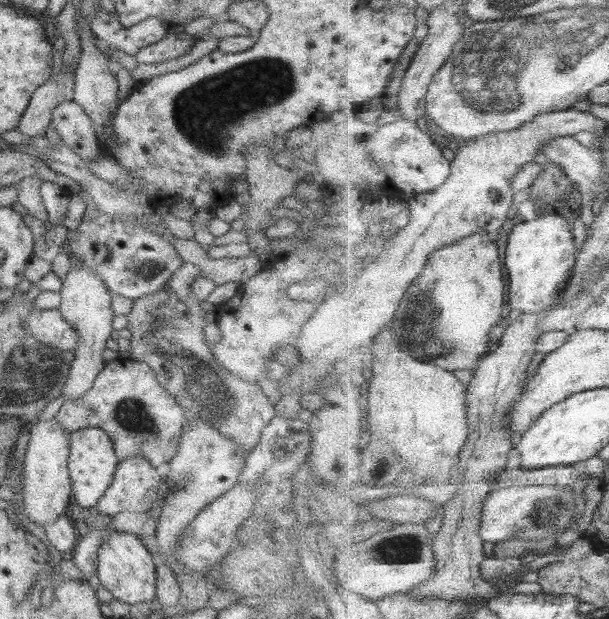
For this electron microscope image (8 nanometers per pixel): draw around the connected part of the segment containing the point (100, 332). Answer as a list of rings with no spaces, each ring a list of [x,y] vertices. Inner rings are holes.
[[[78,261],[78,263],[72,264],[62,283],[60,296],[62,297],[59,307],[60,313],[80,337],[78,346],[73,349],[76,355],[71,362],[68,380],[61,390],[61,395],[67,401],[84,396],[84,393],[93,387],[98,374],[104,369],[105,362],[102,359],[102,351],[106,348],[107,340],[116,336],[116,331],[112,327],[115,313],[110,307],[112,293],[108,291],[104,282],[95,272],[85,268],[83,262]]]

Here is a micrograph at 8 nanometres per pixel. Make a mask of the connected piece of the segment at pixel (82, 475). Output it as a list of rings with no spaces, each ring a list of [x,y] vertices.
[[[86,427],[82,430],[70,433],[70,454],[67,460],[69,476],[74,491],[74,500],[84,507],[92,508],[97,506],[101,496],[112,484],[121,460],[114,451],[110,436],[98,427]]]

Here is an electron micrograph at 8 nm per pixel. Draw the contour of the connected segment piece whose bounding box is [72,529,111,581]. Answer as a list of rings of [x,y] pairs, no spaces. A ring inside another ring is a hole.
[[[92,530],[75,546],[73,562],[82,572],[82,580],[88,581],[91,574],[96,571],[97,552],[102,544],[103,538],[111,533],[109,530]]]

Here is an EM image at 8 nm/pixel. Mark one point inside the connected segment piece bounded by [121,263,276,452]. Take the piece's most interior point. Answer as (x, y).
(167, 328)

